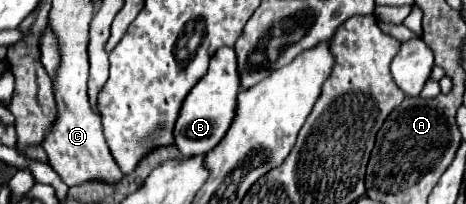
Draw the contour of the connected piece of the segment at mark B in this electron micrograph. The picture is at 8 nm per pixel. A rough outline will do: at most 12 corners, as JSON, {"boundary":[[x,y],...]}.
{"boundary":[[218,49],[176,129],[184,157],[206,155],[234,121],[236,53]]}

